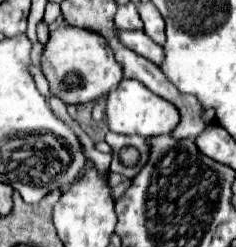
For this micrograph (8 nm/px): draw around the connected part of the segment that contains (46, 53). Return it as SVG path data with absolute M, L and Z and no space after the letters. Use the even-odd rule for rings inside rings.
M61 26L49 34L49 40L43 46L41 54L41 72L49 82L51 96L57 96L63 104L75 106L109 94L123 78L123 70L117 64L107 42L99 34L75 26Z

